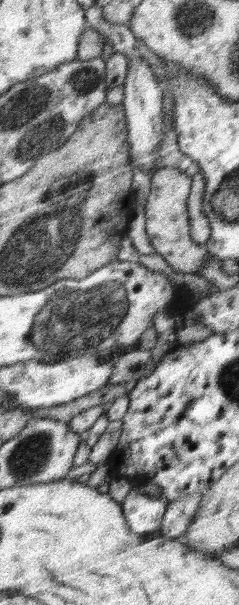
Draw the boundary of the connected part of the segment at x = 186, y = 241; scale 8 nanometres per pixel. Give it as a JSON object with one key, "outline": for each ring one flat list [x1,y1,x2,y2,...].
{"outline":[[162,167,154,174,151,194,147,202,147,230,151,242,158,253,180,273,201,274,208,266,212,252,204,244,199,244,192,235,192,220,190,215,190,198,194,188,194,178,174,167]]}

